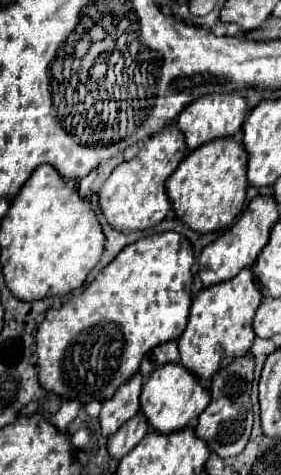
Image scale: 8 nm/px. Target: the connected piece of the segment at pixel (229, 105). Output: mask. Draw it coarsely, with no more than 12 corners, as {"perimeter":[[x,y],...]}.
{"perimeter":[[241,93],[205,95],[177,121],[187,147],[237,135],[247,113]]}

